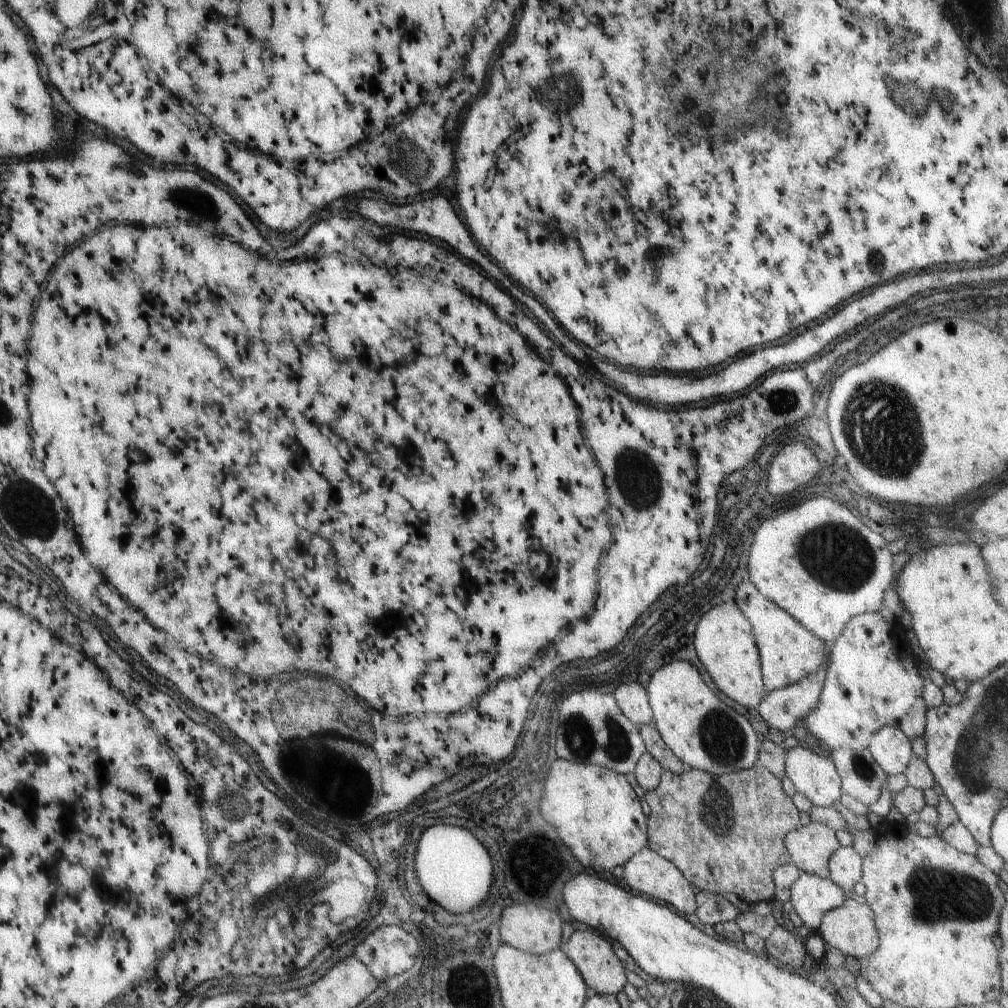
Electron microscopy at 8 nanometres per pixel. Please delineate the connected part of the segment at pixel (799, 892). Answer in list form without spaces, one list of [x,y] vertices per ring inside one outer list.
[[[801,872],[790,887],[791,906],[809,932],[815,932],[825,912],[845,902],[845,890],[830,879]]]

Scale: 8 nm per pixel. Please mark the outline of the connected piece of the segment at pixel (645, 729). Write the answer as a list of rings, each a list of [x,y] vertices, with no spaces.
[[[652,723],[639,726],[638,733],[643,741],[644,749],[661,765],[662,769],[678,775],[687,772],[688,766],[665,746]]]

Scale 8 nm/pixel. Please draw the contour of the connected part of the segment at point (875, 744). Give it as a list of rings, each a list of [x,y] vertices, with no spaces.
[[[889,726],[877,730],[871,736],[866,750],[886,776],[902,774],[914,756],[909,738],[897,728]]]

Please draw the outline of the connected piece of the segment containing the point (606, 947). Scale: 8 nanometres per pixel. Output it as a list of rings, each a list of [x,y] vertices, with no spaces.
[[[575,930],[565,942],[563,950],[579,971],[586,986],[587,997],[604,995],[605,993],[616,995],[627,982],[624,974],[625,969],[621,967],[621,963],[619,963],[607,940],[603,940],[601,936],[596,936],[589,931]]]

